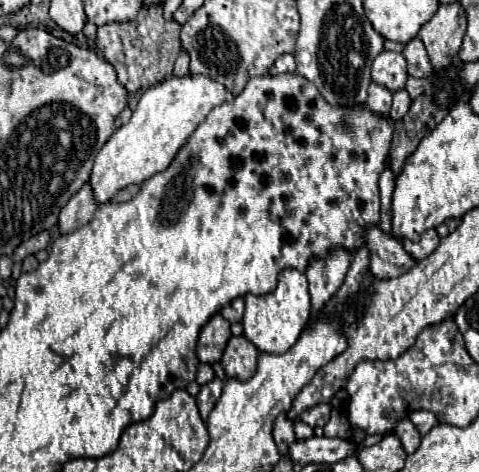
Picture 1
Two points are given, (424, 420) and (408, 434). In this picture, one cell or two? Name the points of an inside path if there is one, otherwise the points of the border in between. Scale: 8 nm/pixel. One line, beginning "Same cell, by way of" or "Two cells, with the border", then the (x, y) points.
Two cells, with the border (408, 418), (411, 419), (411, 421), (415, 424), (415, 427), (417, 427), (419, 433), (422, 436)

